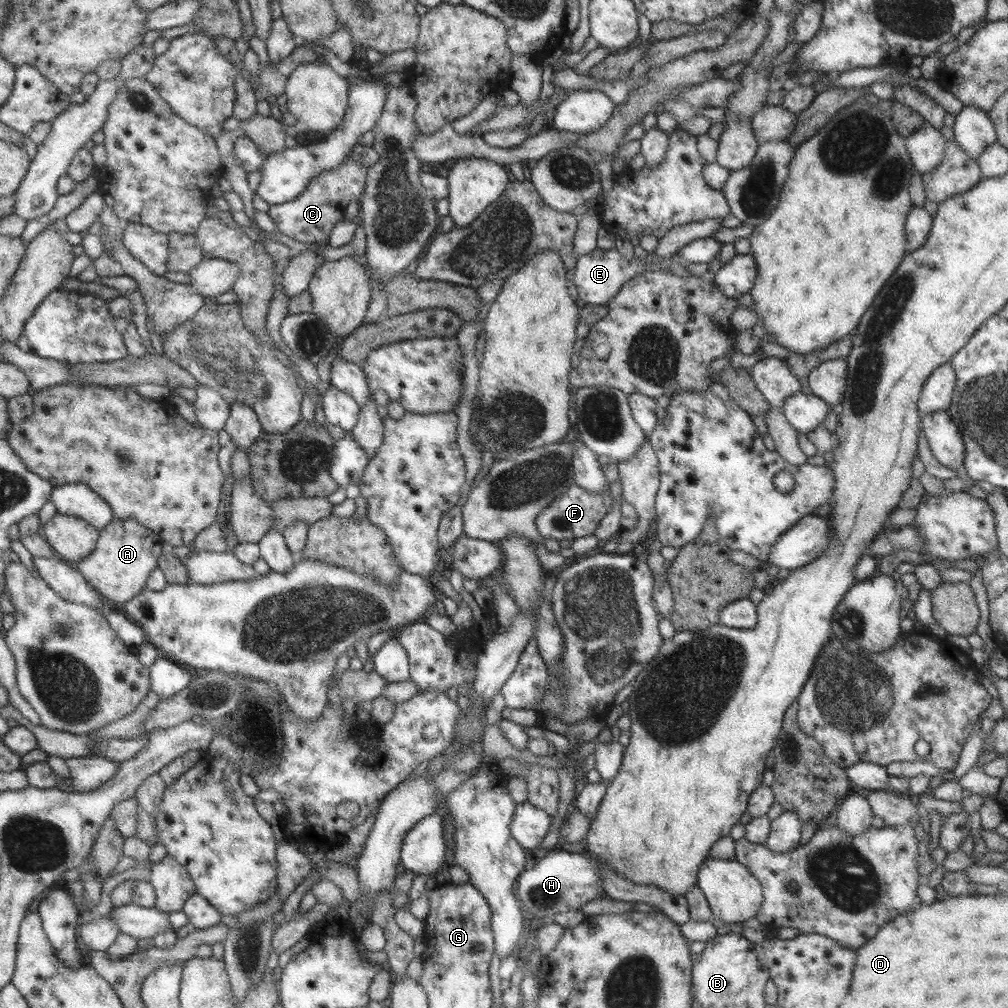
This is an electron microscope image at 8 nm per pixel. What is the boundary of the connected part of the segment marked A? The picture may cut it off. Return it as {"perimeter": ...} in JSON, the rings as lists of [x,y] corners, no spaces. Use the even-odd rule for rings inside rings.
{"perimeter":[[[113,517],[111,522],[104,526],[98,532],[98,539],[95,548],[79,562],[72,562],[78,572],[86,580],[86,583],[99,594],[110,607],[121,608],[128,600],[137,596],[139,592],[146,588],[146,580],[156,567],[158,567],[158,558],[162,554],[160,536],[145,528],[135,520],[121,520]]]}

